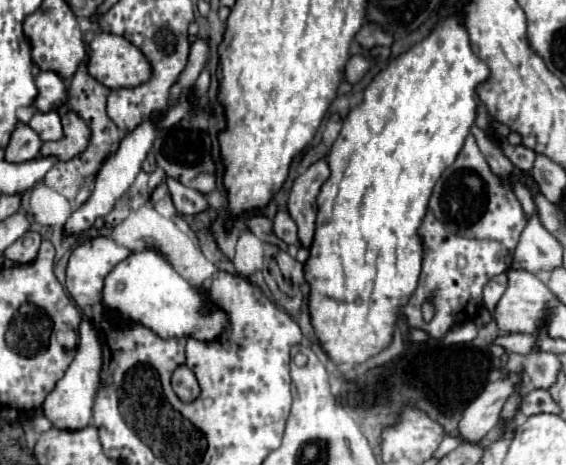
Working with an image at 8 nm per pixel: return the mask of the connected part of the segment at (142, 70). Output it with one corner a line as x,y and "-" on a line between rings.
95,33
93,41
91,41
91,57
89,57
89,73
103,83
109,89
121,89
121,87
137,87
145,81
149,81
153,67
149,63
149,59
133,45
129,43
125,37
113,35
113,33

